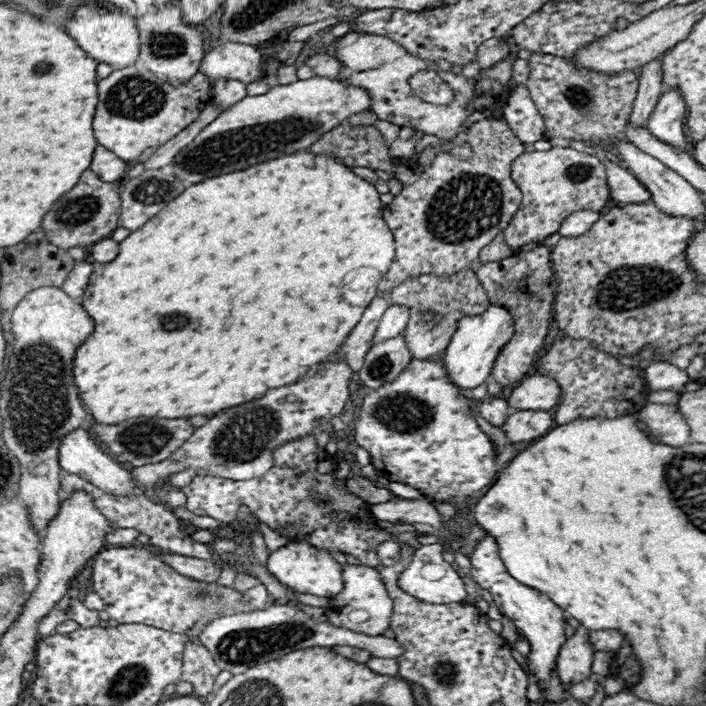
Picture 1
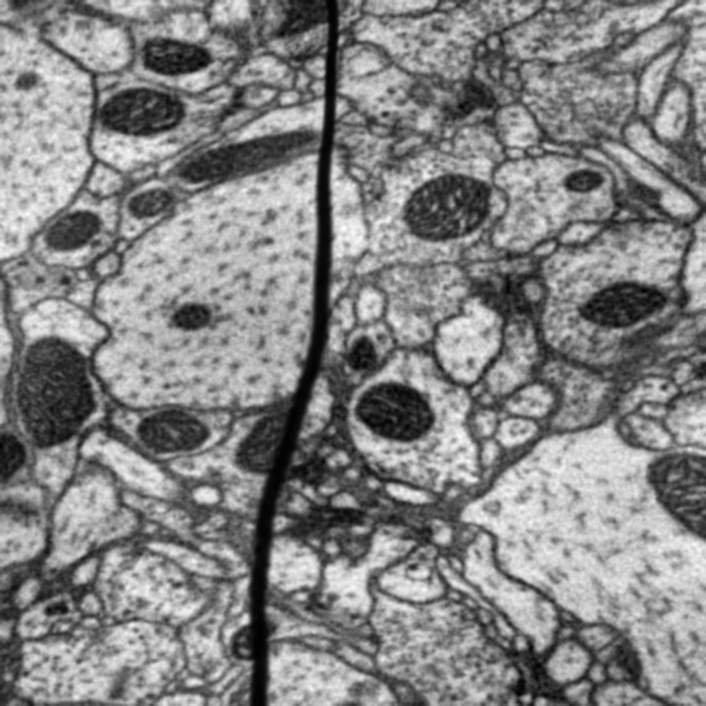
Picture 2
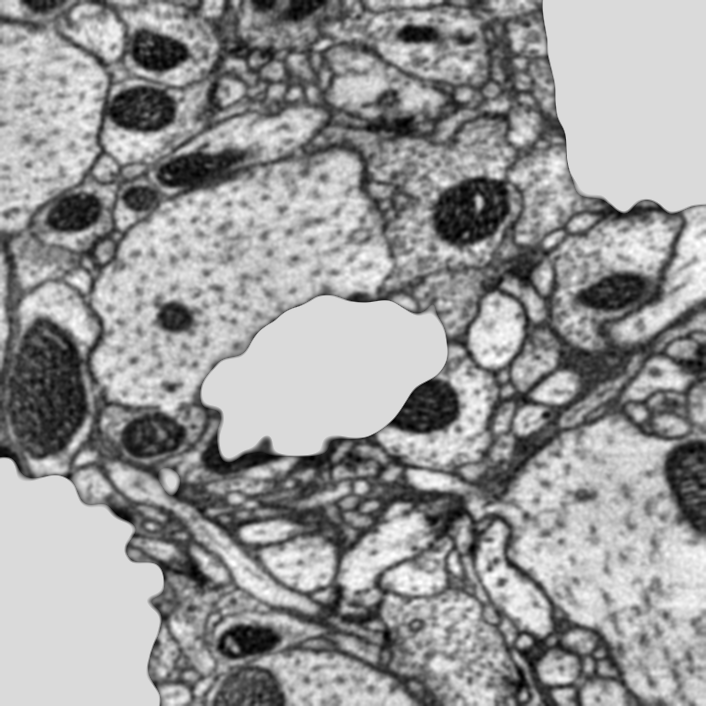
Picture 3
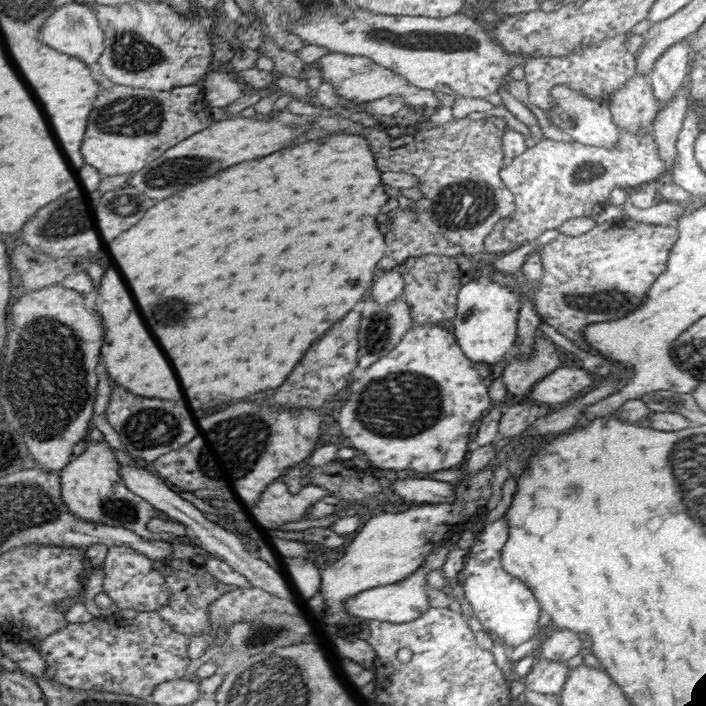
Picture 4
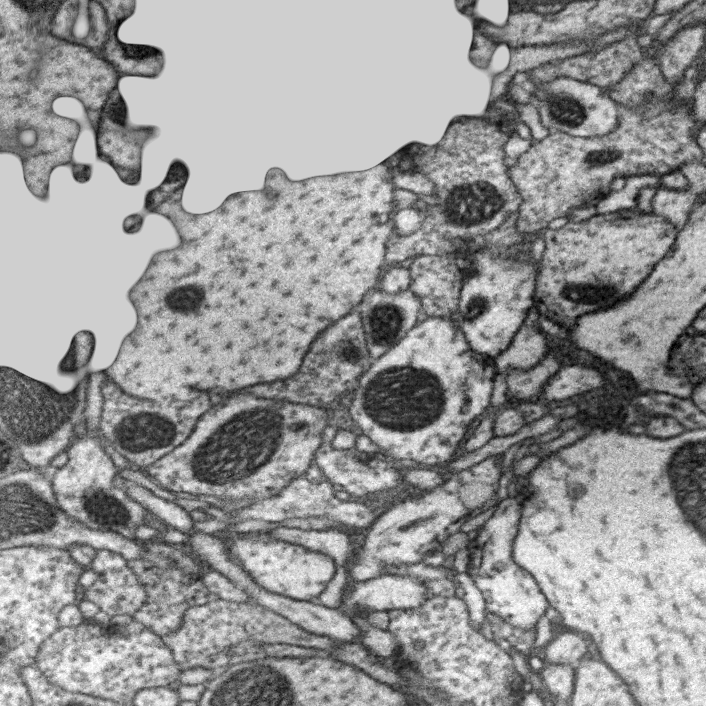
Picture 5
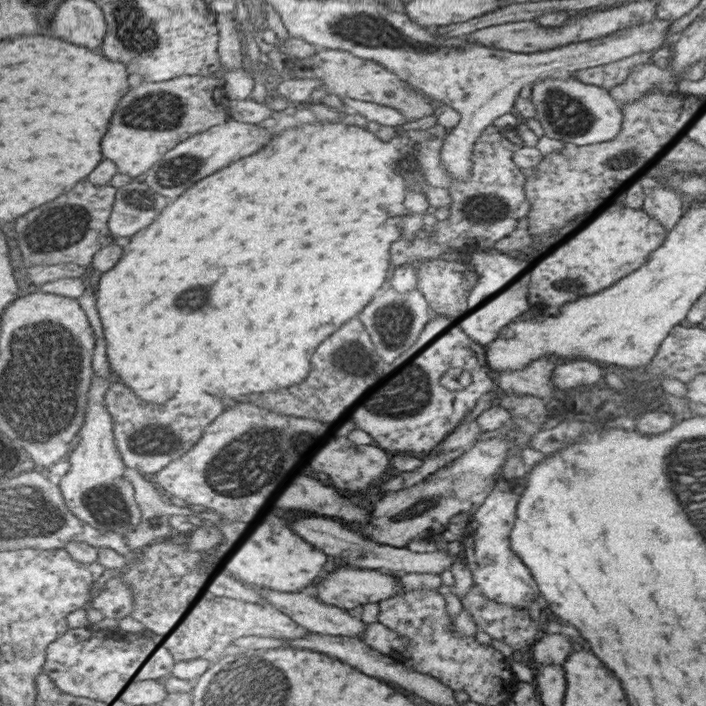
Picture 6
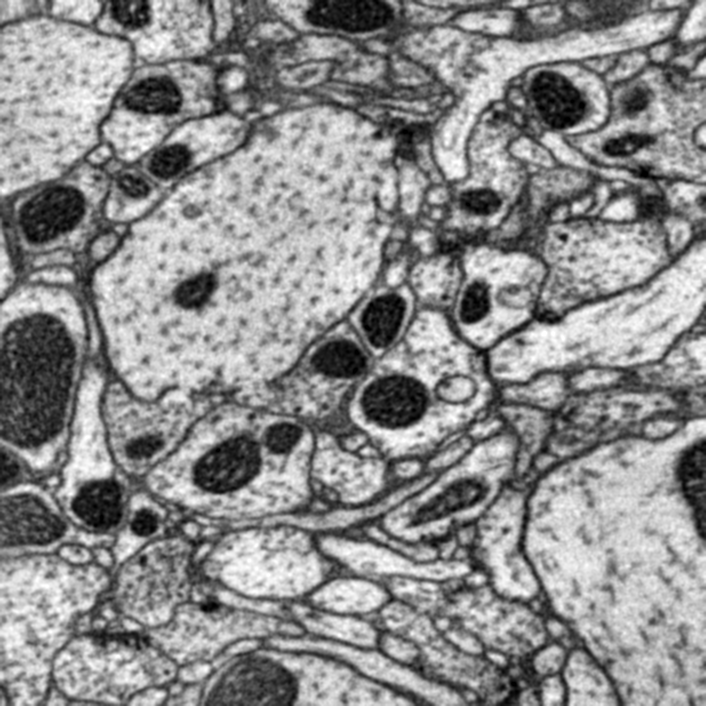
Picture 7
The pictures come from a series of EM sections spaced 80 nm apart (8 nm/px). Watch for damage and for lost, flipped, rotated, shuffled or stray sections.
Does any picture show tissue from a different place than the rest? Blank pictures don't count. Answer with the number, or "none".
none

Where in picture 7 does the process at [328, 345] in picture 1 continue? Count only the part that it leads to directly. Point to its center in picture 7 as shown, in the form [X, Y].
[230, 284]

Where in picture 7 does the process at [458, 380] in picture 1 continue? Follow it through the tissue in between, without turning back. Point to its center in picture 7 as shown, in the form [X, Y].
[478, 316]

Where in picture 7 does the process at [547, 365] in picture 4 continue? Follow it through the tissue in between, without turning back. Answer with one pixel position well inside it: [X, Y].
[548, 392]

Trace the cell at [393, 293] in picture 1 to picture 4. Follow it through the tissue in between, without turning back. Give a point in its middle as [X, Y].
[431, 283]

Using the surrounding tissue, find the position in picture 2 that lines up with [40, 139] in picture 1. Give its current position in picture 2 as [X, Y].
[31, 157]

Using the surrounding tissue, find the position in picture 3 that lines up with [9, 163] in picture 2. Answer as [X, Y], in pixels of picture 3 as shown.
[21, 149]

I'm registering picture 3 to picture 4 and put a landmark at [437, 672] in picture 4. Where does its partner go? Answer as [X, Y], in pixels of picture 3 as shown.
[448, 644]

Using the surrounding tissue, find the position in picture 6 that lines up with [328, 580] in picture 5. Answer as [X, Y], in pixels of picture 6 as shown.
[318, 570]

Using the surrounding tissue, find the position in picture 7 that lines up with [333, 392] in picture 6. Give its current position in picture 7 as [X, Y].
[319, 388]

